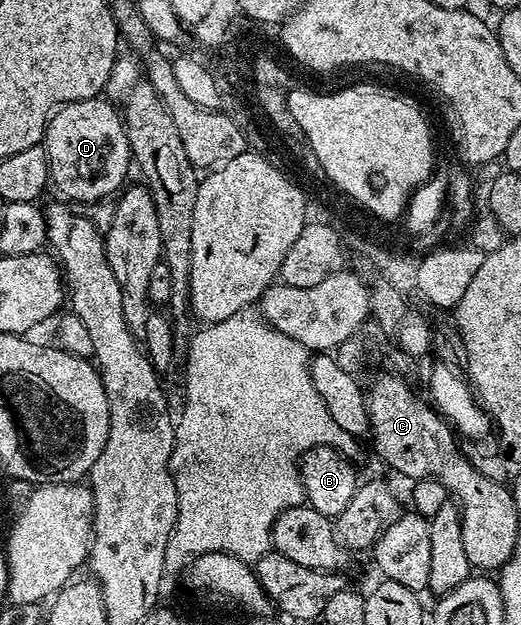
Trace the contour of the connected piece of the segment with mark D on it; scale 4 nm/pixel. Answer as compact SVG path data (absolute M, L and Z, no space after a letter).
M104 96L62 105L45 126L43 144L49 160L52 188L57 188L62 198L70 197L65 198L70 202L104 202L126 184L129 165L131 169L131 154L125 123L118 106Z

